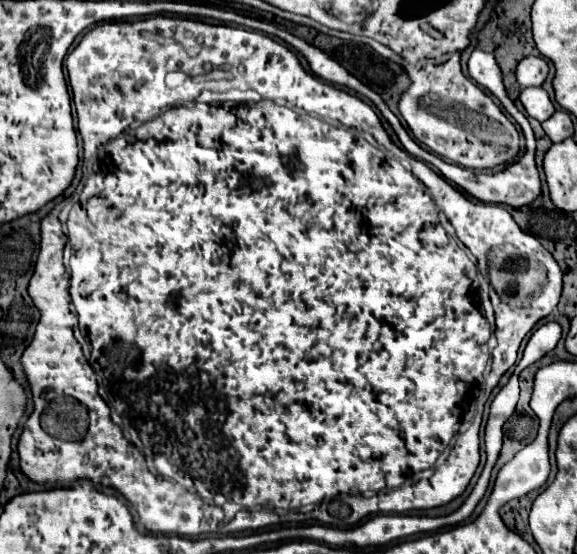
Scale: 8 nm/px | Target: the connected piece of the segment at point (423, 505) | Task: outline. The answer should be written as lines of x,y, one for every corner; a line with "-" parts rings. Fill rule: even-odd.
149,16
149,18
145,18
145,20
133,20
133,22
105,22
105,24
99,24
99,26
95,26
95,28
93,28
93,30
89,30
89,32
87,32
87,34
85,34
85,36
83,36
83,40
81,40
81,42
79,42
79,44
77,44
77,46
75,46
75,50
73,50
73,52
71,52
71,54
69,54
69,56
67,56
67,62
65,62
65,66
67,66
67,74
69,74
69,84
71,84
71,90
73,90
73,102
75,102
75,108
77,108
77,130
79,130
79,134
81,134
81,138
83,138
83,150
85,150
85,152
83,152
83,162
89,162
89,160
91,160
91,158
93,158
93,156
97,156
97,158
95,158
95,162
93,162
93,166
91,166
91,170
93,170
93,172
91,172
91,176
89,176
89,178
87,178
87,182
85,182
85,188
83,188
83,192
81,192
81,194
79,194
79,202
77,202
77,204
75,204
75,206
73,206
73,210
71,210
71,214
69,214
69,218
67,218
67,230
69,230
69,234
67,234
67,238
69,238
69,244
71,244
71,252
73,252
73,254
71,254
71,288
69,288
69,274
67,274
67,270
65,270
65,266
63,266
63,248
65,248
65,234
63,234
63,230
61,230
61,222
59,222
59,218
57,218
57,216
59,216
59,208
53,208
53,210
51,210
51,212
49,212
49,214
47,214
47,216
45,216
45,218
43,218
43,220
41,220
41,252
39,252
39,256
37,256
37,264
35,264
35,272
33,272
33,276
31,276
31,282
29,282
29,296
31,296
31,298
33,298
33,304
35,304
35,306
37,306
37,308
39,308
39,312
41,312
41,320
39,320
39,324
37,324
37,332
35,332
35,336
33,336
33,340
31,340
31,344
29,344
29,346
27,346
27,350
25,350
25,354
23,354
23,358
21,358
21,360
23,360
23,366
25,366
25,372
27,372
27,378
29,378
29,384
31,384
31,392
33,392
33,402
35,402
35,412
33,412
33,414
31,414
31,416
29,416
29,420
27,420
27,424
25,424
25,430
23,430
23,434
21,434
21,436
19,436
19,444
17,444
17,450
19,450
19,456
21,456
21,472
23,472
23,474
25,474
25,476
29,476
29,480
33,480
33,482
87,482
87,480
89,480
89,482
93,482
93,484
99,484
99,486
101,486
101,484
103,484
103,486
111,486
111,488
113,488
113,490
117,490
117,492
119,492
119,494
121,494
121,496
123,496
123,498
125,498
125,500
127,500
127,502
129,502
129,503
128,503
128,505
129,505
129,508
130,508
130,511
131,511
131,514
132,514
132,517
133,517
133,521
134,521
134,523
135,523
135,525
136,525
136,526
137,526
137,524
138,524
138,523
139,523
139,525
140,525
140,527
141,527
141,530
143,530
143,531
144,531
144,532
147,532
147,533
151,533
151,534
164,534
164,535
171,535
171,534
179,534
179,536
199,536
199,534
233,534
233,532
243,532
243,530
259,530
259,528
265,528
265,526
275,526
275,524
291,524
291,522
299,522
299,524
303,524
303,522
319,522
319,524
325,524
325,526
333,526
333,528
349,528
349,526
353,526
353,524
357,524
357,522
359,522
359,520
361,520
361,518
365,518
365,516
369,516
369,514
377,514
377,512
397,512
397,514
403,514
403,512
409,512
409,510
427,510
427,508
437,508
437,506
443,506
443,504
447,504
447,502
451,502
451,500
455,500
455,498
457,498
457,496
461,496
461,494
463,494
463,492
465,492
465,488
467,488
467,484
469,484
469,480
471,480
471,478
473,478
473,474
475,474
475,470
477,470
477,466
479,466
479,426
481,426
481,418
479,418
479,416
477,416
477,420
473,420
473,424
469,424
469,426
465,426
465,428
463,428
463,432
461,432
461,434
457,434
457,432
459,432
459,428
461,428
461,424
463,424
463,416
465,416
465,412
467,412
467,410
469,410
469,406
471,406
471,402
473,402
473,396
475,396
475,390
477,390
477,384
481,384
481,376
483,376
483,372
485,372
485,366
487,366
487,338
489,338
489,322
487,322
487,318
485,318
485,310
483,310
483,308
481,308
481,304
479,304
479,298
477,298
477,288
479,288
479,286
477,286
477,278
479,278
479,276
484,276
484,275
482,275
482,274
481,274
481,272
480,272
480,270
483,270
483,269
485,269
485,268
484,268
484,267
482,267
482,266
478,266
478,262
477,262
477,260
476,260
476,258
475,258
475,257
474,257
474,256
477,256
477,258
485,258
485,256
487,256
487,252
489,252
489,250
491,250
491,248
495,248
495,246
497,246
497,244
505,244
505,242
509,242
509,244
513,244
513,246
515,246
515,248
519,248
519,252
521,252
521,254
523,254
523,256
529,256
529,258
535,258
535,260
539,260
539,262
541,262
541,264
543,264
543,266
545,266
545,270
547,270
547,284
545,284
545,286
543,286
543,292
541,292
541,296
537,296
537,290
511,290
511,292
509,292
509,290
495,290
495,286
493,286
493,292
491,292
491,294
495,294
495,292
497,292
497,294
499,294
499,298
501,298
501,300
497,300
497,296
491,296
491,304
493,304
493,312
495,312
495,336
497,336
497,348
495,348
495,350
493,350
493,351
492,351
492,358
493,358
493,360
492,360
492,361
493,361
493,362
492,362
492,366
491,366
491,374
489,374
489,378
487,378
487,380
485,380
485,382
486,382
486,383
485,383
485,386
484,386
484,389
485,389
485,390
484,390
484,393
485,393
485,395
487,395
487,396
488,396
488,395
489,395
489,394
490,394
490,393
491,393
491,392
492,392
492,390
493,390
493,388
495,388
495,386
497,386
497,384
499,384
499,380
501,380
501,376
503,376
503,374
505,374
505,372
507,372
507,370
509,370
509,368
511,368
511,366
513,366
513,364
515,364
515,360
517,360
517,350
519,350
519,346
521,346
521,340
523,340
523,338
525,338
525,336
527,336
527,332
529,332
529,330
531,330
531,328
533,328
533,326
535,326
535,324
537,324
537,320
541,320
541,318
545,318
545,316
547,316
547,314
549,314
549,312
551,312
551,310
553,310
553,308
555,308
555,306
557,306
557,304
559,304
559,298
561,298
561,270
559,270
559,266
557,266
557,262
555,262
555,260
553,260
553,256
551,256
551,254
549,254
549,252
547,252
547,250
545,250
545,248
543,248
543,246
541,246
541,244
539,244
539,240
537,240
537,238
535,238
535,236
529,236
529,234
527,234
527,232
523,232
523,230
521,230
521,228
519,228
519,226
517,226
517,222
515,222
515,220
513,220
513,218
511,218
511,214
509,214
509,212
507,212
507,210
505,210
505,208
501,208
501,206
493,206
493,204
483,204
483,202
479,202
479,204
475,204
475,202
471,202
471,200
467,200
467,198
465,198
465,196
463,196
463,194
461,194
461,192
459,192
459,190
455,190
455,188
453,188
453,186
451,186
451,184
449,184
449,182
445,182
445,180
443,180
443,178
441,178
441,176
439,176
439,174
437,174
437,172
433,172
433,170
431,170
431,168
429,168
429,166
427,166
427,164
425,164
425,162
421,162
421,160
415,160
415,158
409,158
409,157
410,157
410,155
409,155
409,154
405,154
405,150
403,150
403,148
397,148
397,146
395,146
395,144
393,144
393,142
391,142
391,138
389,138
389,134
387,134
387,132
385,132
385,128
383,128
383,126
381,126
381,120
379,120
379,116
377,116
377,112
375,112
375,110
373,110
373,108
371,108
371,106
369,106
369,104
367,104
367,102
363,102
363,100
361,100
361,98
357,98
357,96
353,96
353,94
349,94
349,92
345,92
345,90
339,90
339,88
335,88
335,86
331,86
331,84
327,84
327,82
323,82
323,80
319,80
319,78
315,78
315,76
313,76
313,74
311,74
311,72
307,72
307,70
305,70
305,68
303,68
303,66
301,66
301,64
299,64
299,60
297,60
297,56
295,56
295,52
293,52
293,50
289,50
289,48
287,48
287,46
283,46
283,44
279,44
279,42
275,42
275,40
273,40
273,38
269,38
269,36
265,36
265,34
261,34
261,32
253,32
253,30
243,30
243,28
235,28
235,26
225,26
225,24
205,24
205,22
199,22
199,20
191,20
191,18
177,18
177,16
-
205,64
211,64
211,68
209,68
209,70
207,70
207,68
205,68
-
173,70
182,70
182,71
184,71
184,72
187,72
187,73
188,73
188,74
189,74
189,75
190,75
190,79
189,79
189,80
187,80
187,81
186,81
186,82
184,82
184,83
183,83
183,84
182,84
182,85
180,85
180,86
178,86
178,87
175,87
175,88
167,88
167,86
165,86
165,74
167,74
167,72
172,72
172,71
173,71
-
209,72
223,72
223,74
225,74
225,78
224,78
224,79
223,79
223,80
221,80
221,81
216,81
216,80
215,80
215,81
214,81
214,80
213,80
213,81
212,81
212,82
211,82
211,83
212,83
212,86
213,86
213,88
211,88
211,87
210,87
210,85
209,85
209,87
208,87
208,88
207,88
207,87
200,87
200,84
198,84
198,83
197,83
197,81
194,81
194,79
197,79
197,77
199,77
199,76
201,76
201,77
207,77
207,76
205,76
205,75
207,75
207,74
209,74
-
69,292
71,292
71,300
73,300
73,306
75,306
75,310
77,310
77,316
75,316
75,314
73,314
73,312
71,312
71,310
69,310
69,306
71,306
71,302
69,302
-
77,318
79,318
79,330
81,330
81,334
85,334
85,340
87,340
87,344
89,344
89,348
91,348
91,360
89,360
89,362
91,362
91,364
93,364
93,366
95,366
95,362
97,362
97,380
99,380
99,394
101,394
101,396
99,396
99,394
97,394
97,380
95,380
95,376
93,376
93,370
91,370
91,366
89,366
89,362
87,362
87,360
85,360
85,356
83,356
83,352
81,352
81,346
79,346
79,342
77,342
77,340
75,340
75,336
73,336
73,328
75,328
75,326
77,326
-
107,406
109,406
109,408
111,408
111,412
113,412
113,416
117,416
117,418
119,418
119,422
121,422
121,424
119,424
119,426
121,426
121,428
119,428
119,426
115,426
115,424
113,424
113,422
111,422
111,418
109,418
109,410
107,410
-
455,434
457,434
457,438
455,438
455,446
453,446
453,448
451,448
451,450
449,450
449,456
447,456
447,458
445,458
445,460
443,460
443,462
437,462
437,458
439,458
439,456
441,456
441,452
443,452
443,450
445,450
445,448
447,448
447,446
449,446
449,442
451,442
451,438
453,438
453,436
455,436
-
143,456
145,456
145,458
147,458
147,462
149,462
149,466
153,466
153,468
155,468
155,472
157,472
157,474
159,474
159,476
161,476
161,478
157,478
157,476
153,476
153,474
151,474
151,472
149,472
149,470
147,470
147,464
145,464
145,458
143,458
-
237,462
243,462
243,472
239,472
239,470
237,470
237,482
235,482
235,480
233,480
233,472
235,472
235,470
233,470
233,464
237,464
-
367,490
371,490
371,494
373,494
373,496
369,496
369,498
367,498
367,496
365,496
365,492
367,492
-
225,502
235,502
235,504
237,504
237,502
239,502
239,504
241,504
241,506
243,506
243,510
239,510
239,512
237,512
237,516
233,516
233,518
231,518
231,520
227,520
227,518
225,518
225,514
223,514
223,508
221,508
221,506
223,506
223,504
225,504

